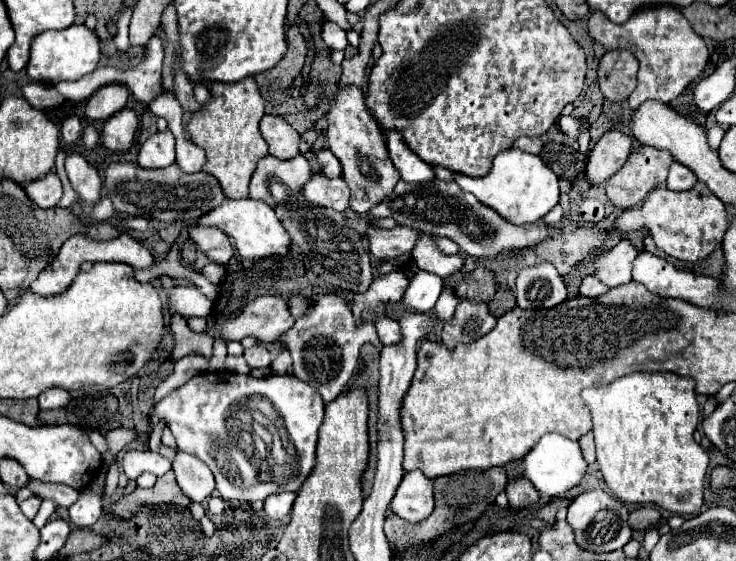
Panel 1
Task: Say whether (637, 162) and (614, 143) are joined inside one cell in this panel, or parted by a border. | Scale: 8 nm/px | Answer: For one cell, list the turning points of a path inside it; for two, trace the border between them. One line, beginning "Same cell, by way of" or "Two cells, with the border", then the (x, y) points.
Two cells, with the border (605, 183), (625, 165), (629, 154), (632, 152), (632, 148)

